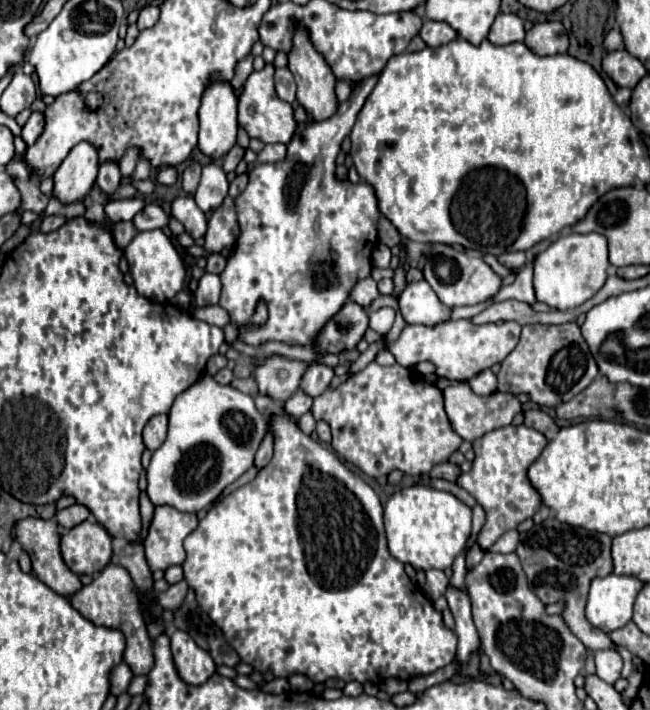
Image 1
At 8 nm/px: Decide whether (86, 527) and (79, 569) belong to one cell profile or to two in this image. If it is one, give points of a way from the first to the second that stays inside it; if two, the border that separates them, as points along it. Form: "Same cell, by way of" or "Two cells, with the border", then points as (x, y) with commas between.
Same cell, by way of (81, 548)

